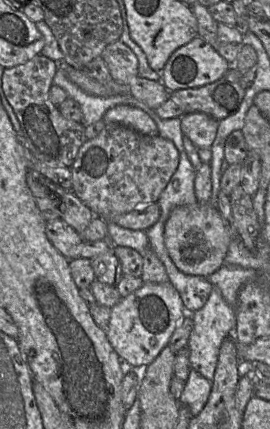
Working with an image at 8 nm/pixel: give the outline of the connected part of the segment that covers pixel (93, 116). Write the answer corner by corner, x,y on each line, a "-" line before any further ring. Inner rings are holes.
59,67
53,78
53,85
62,88
68,97
75,100
82,111
82,124
87,127
99,120
102,120
106,111
116,105
130,105
144,111
149,107
134,98
131,94
117,95
112,97
92,96
82,91
66,77
64,68

